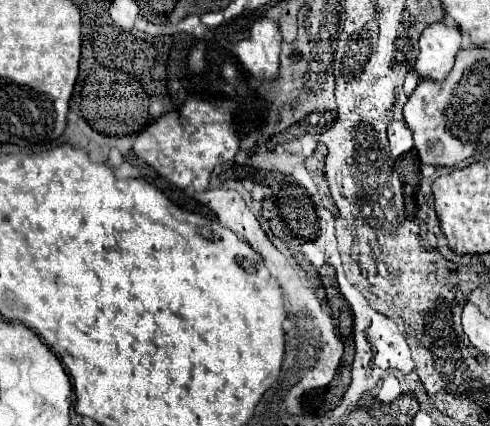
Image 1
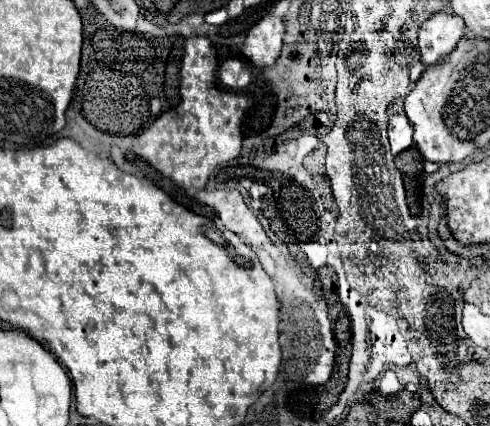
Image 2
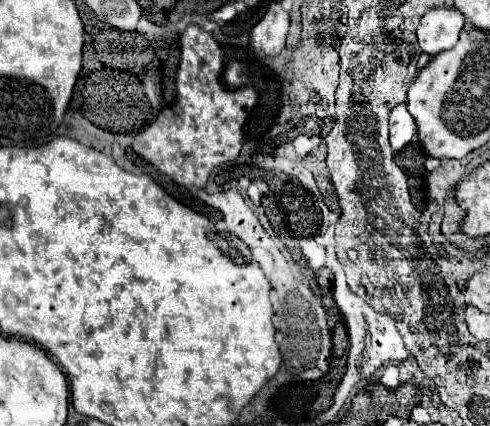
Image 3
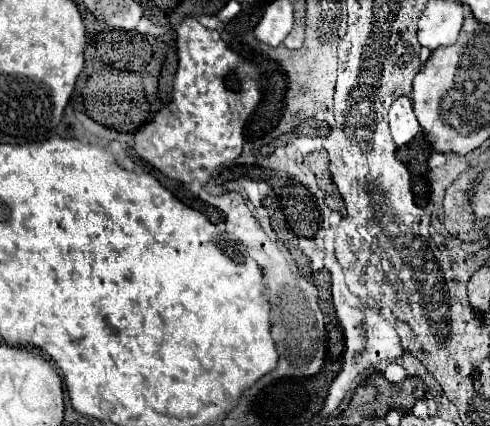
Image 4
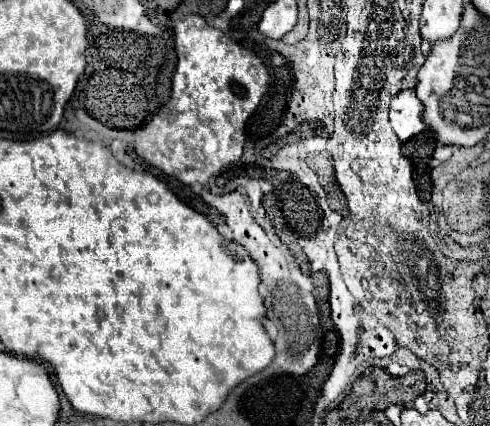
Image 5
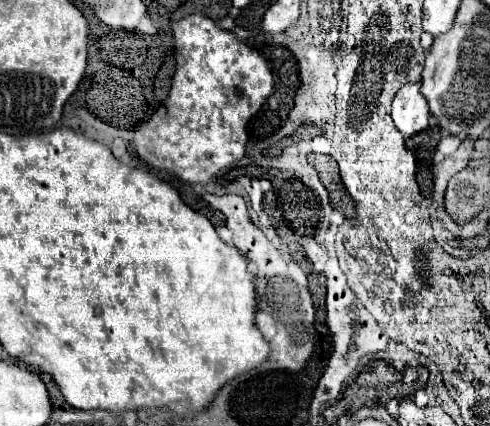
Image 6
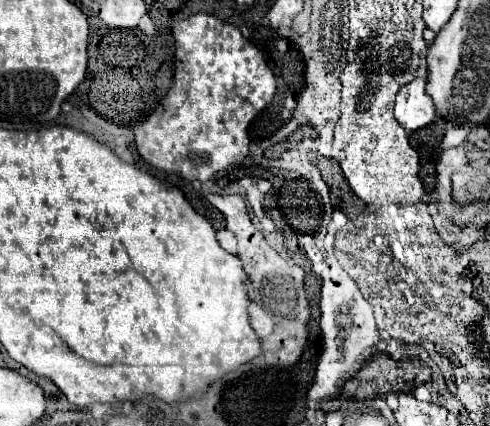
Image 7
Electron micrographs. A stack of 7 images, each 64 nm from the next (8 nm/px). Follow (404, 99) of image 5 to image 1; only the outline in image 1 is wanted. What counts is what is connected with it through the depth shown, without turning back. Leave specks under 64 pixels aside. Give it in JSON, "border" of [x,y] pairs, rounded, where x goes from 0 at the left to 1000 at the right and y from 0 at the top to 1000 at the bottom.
{"border":[[[804,282],[792,296],[792,333],[796,333],[796,357],[804,371],[833,357],[845,343],[841,310],[829,296],[833,291],[824,291],[824,282]]]}

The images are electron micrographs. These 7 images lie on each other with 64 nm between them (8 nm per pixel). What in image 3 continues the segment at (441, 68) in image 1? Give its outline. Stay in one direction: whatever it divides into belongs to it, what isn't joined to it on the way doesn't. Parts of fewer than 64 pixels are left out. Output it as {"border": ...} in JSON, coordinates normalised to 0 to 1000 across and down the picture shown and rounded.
{"border":[[[878,19],[861,38],[849,75],[861,122],[890,131],[894,122],[922,113],[935,99],[935,80],[947,66],[947,56],[951,47],[947,38],[939,38],[939,28],[931,28],[931,19]]]}

